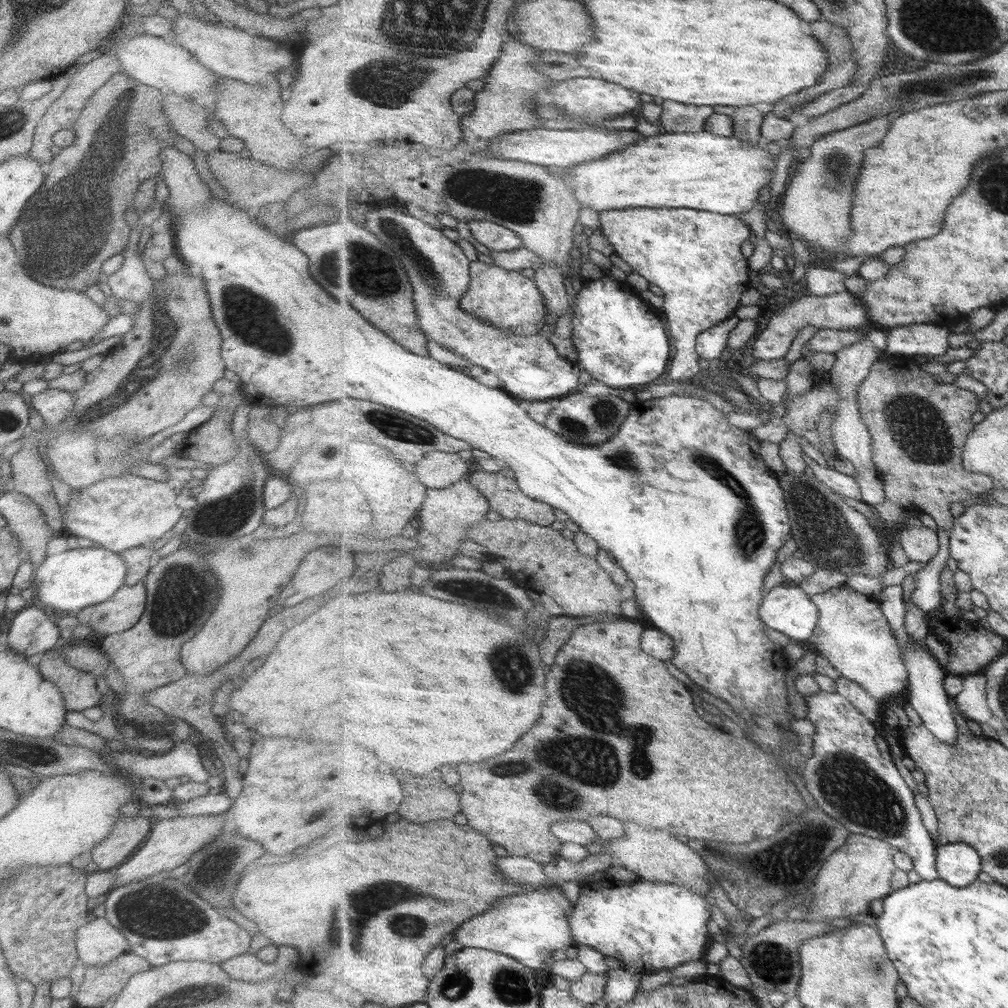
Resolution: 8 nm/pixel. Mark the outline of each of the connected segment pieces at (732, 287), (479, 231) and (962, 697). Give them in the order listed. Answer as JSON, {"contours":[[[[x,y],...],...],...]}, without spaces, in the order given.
{"contours":[[[[628,208],[620,210],[608,210],[600,213],[600,219],[602,222],[602,230],[605,236],[612,241],[614,248],[617,250],[617,254],[623,258],[628,264],[630,264],[634,271],[644,276],[649,282],[658,285],[665,292],[665,304],[663,313],[668,318],[669,334],[673,340],[673,346],[676,347],[676,355],[673,356],[671,362],[671,371],[669,372],[670,378],[675,380],[676,383],[687,383],[690,378],[694,378],[696,374],[705,373],[702,369],[702,355],[697,349],[699,336],[703,332],[710,330],[712,327],[718,326],[721,322],[727,321],[730,317],[736,314],[736,311],[742,306],[744,293],[752,288],[752,278],[750,278],[750,264],[748,264],[748,258],[744,256],[742,252],[742,246],[748,239],[752,239],[752,230],[747,222],[740,220],[734,215],[725,215],[715,212],[708,212],[706,210],[696,210],[692,208]]],[[[470,220],[473,237],[492,251],[510,252],[522,248],[524,240],[510,228],[488,220]]],[[[984,673],[966,676],[964,690],[956,698],[959,711],[979,724],[986,724],[994,718],[989,704],[988,678]]]]}

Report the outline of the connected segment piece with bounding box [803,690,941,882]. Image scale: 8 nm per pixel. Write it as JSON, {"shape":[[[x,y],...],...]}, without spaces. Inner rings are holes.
{"shape":[[[820,690],[816,696],[805,696],[808,704],[808,715],[816,726],[813,736],[813,757],[807,759],[804,766],[804,780],[809,792],[816,798],[820,808],[840,819],[853,833],[865,834],[872,838],[882,838],[894,844],[900,851],[910,854],[915,860],[915,870],[923,880],[938,880],[939,871],[939,841],[934,840],[930,830],[924,824],[922,812],[916,804],[916,789],[906,771],[898,763],[884,758],[880,750],[878,738],[882,735],[881,726],[877,726],[862,711],[840,692]]]}

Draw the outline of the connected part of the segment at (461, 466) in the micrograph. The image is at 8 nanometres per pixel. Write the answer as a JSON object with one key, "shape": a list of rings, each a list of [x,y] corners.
{"shape":[[[432,452],[417,464],[418,478],[428,488],[451,488],[456,482],[467,478],[470,464],[457,453]]]}

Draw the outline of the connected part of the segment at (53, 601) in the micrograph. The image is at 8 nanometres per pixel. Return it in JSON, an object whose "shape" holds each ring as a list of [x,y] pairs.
{"shape":[[[104,548],[66,549],[48,555],[32,578],[35,604],[53,614],[77,614],[83,608],[100,604],[112,598],[125,585],[126,562]]]}

